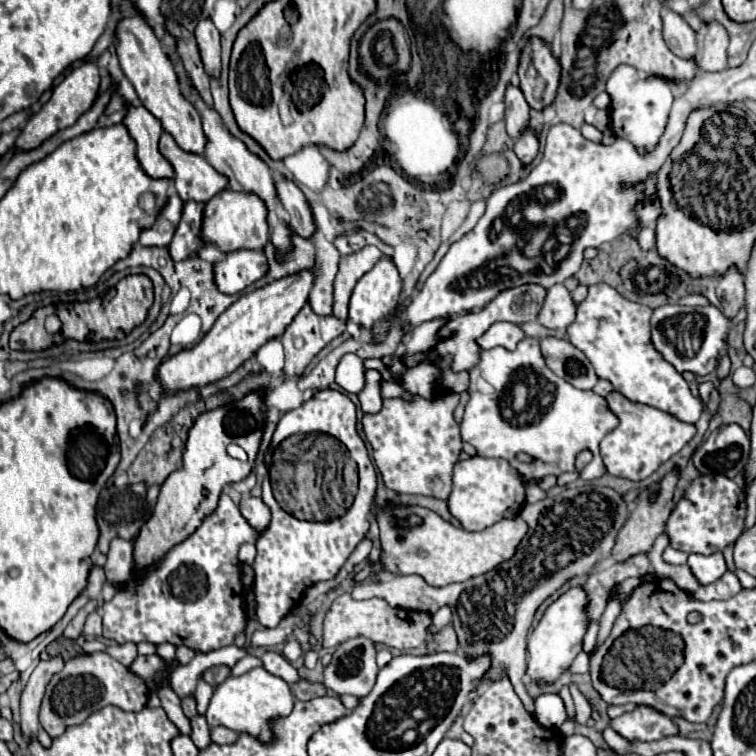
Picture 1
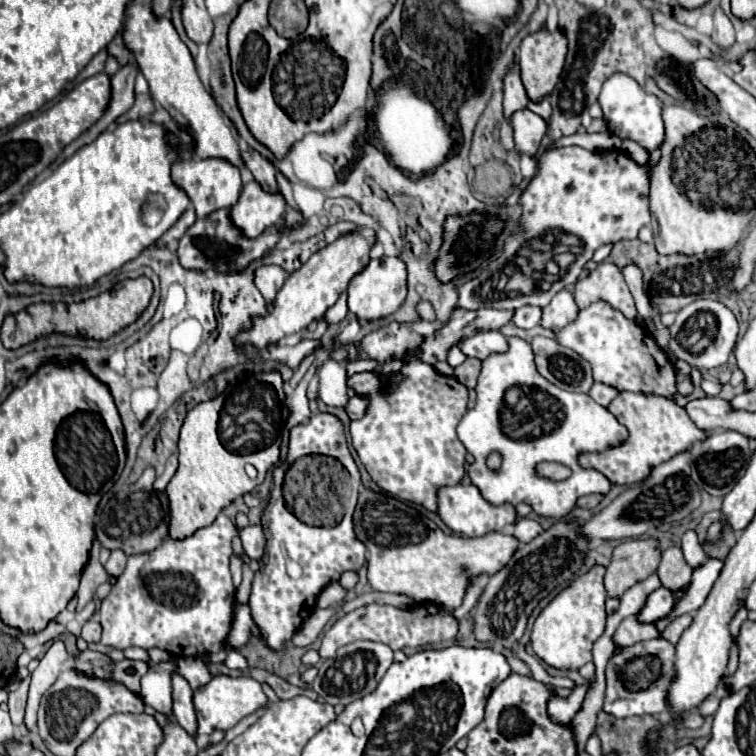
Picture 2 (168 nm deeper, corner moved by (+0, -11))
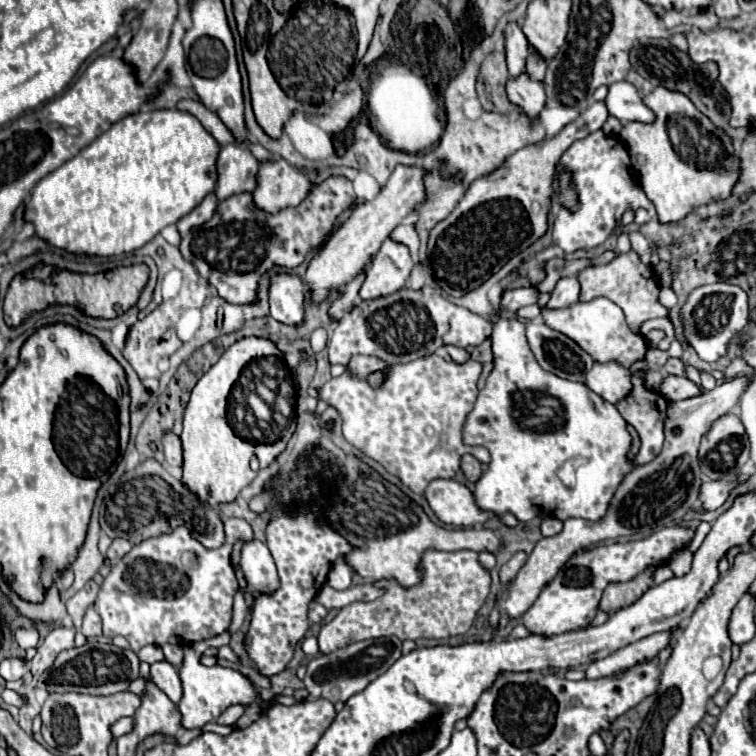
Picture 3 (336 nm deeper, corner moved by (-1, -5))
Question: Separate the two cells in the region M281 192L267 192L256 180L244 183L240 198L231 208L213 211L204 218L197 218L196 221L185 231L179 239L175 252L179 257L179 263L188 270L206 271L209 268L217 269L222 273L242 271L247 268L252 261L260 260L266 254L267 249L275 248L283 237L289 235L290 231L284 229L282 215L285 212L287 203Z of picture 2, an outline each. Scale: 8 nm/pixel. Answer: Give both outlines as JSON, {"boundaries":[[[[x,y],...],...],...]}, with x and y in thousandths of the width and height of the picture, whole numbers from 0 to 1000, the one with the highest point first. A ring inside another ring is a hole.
{"boundaries":[[[[339,238],[323,242],[317,262],[303,278],[303,291],[327,316],[339,316],[354,304],[362,304],[373,294],[380,269],[372,254],[353,254]]],[[[304,275],[282,279],[270,288],[261,288],[259,292],[245,306],[237,316],[231,333],[237,340],[237,348],[249,357],[272,358],[276,354],[287,356],[294,361],[320,358],[333,345],[344,344],[352,336],[353,329],[364,328],[374,313],[382,311],[384,306],[376,303],[370,295],[362,304],[354,304],[339,316],[323,315],[312,300],[308,300],[303,291]]]]}

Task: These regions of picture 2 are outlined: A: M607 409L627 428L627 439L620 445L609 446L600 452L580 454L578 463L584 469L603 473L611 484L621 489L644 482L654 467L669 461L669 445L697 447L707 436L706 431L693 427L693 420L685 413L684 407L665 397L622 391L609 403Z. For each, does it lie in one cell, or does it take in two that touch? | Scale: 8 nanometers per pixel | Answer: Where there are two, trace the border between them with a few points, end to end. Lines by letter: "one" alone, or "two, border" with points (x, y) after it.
A: one

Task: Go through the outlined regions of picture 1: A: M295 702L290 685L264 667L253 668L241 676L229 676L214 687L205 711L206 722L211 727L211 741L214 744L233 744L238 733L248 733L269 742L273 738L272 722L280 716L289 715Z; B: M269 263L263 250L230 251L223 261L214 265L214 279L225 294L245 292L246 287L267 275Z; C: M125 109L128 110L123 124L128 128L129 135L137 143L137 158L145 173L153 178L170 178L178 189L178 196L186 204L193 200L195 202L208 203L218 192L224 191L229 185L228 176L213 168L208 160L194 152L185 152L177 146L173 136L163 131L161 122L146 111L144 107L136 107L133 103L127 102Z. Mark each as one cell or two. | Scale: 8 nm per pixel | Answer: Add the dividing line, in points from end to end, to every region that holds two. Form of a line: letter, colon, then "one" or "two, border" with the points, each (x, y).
A: two, border (211, 728), (215, 725), (224, 725), (238, 732)
B: one
C: two, border (163, 131), (159, 138), (158, 148), (172, 167), (172, 178)

